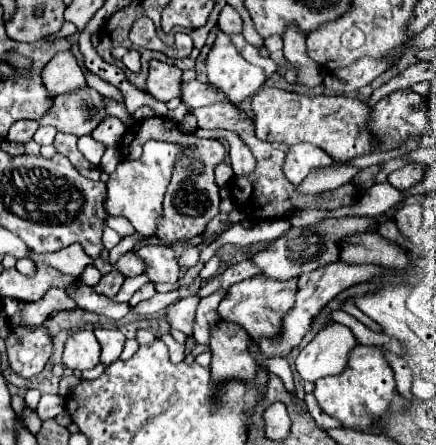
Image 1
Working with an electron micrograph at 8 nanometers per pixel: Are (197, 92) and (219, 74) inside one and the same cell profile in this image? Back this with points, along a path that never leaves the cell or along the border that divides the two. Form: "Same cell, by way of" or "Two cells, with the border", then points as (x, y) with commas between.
Two cells, with the border (209, 82), (214, 87), (217, 87), (217, 90), (220, 90), (223, 94), (225, 94), (225, 98), (228, 98), (229, 102)

